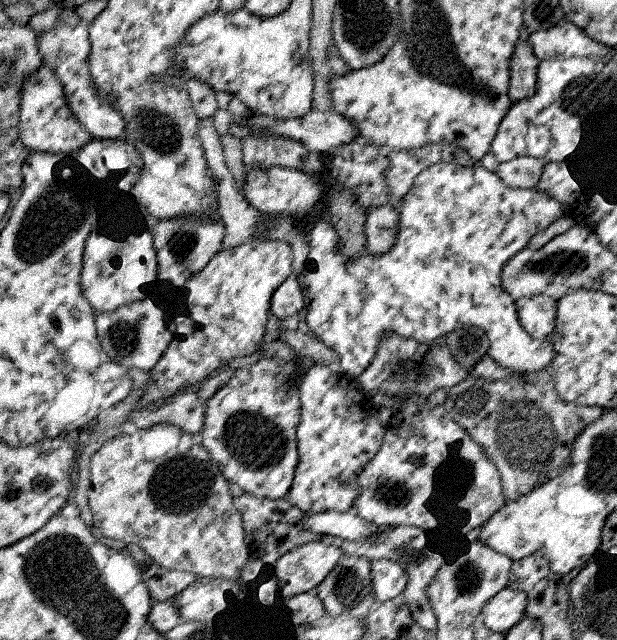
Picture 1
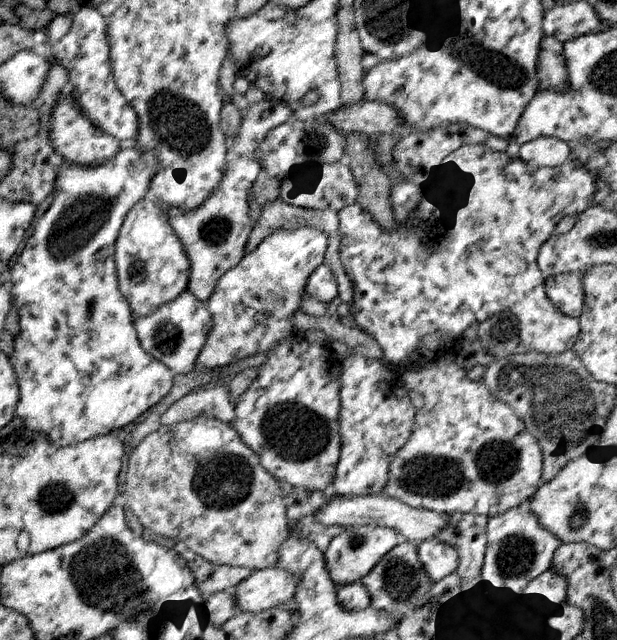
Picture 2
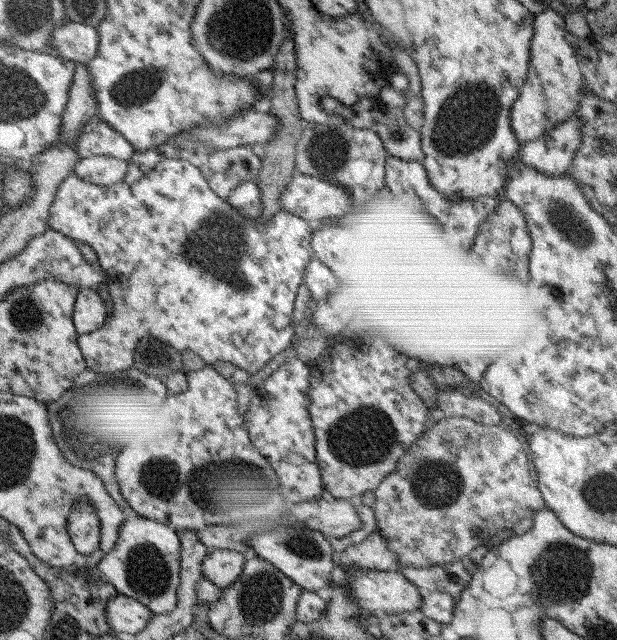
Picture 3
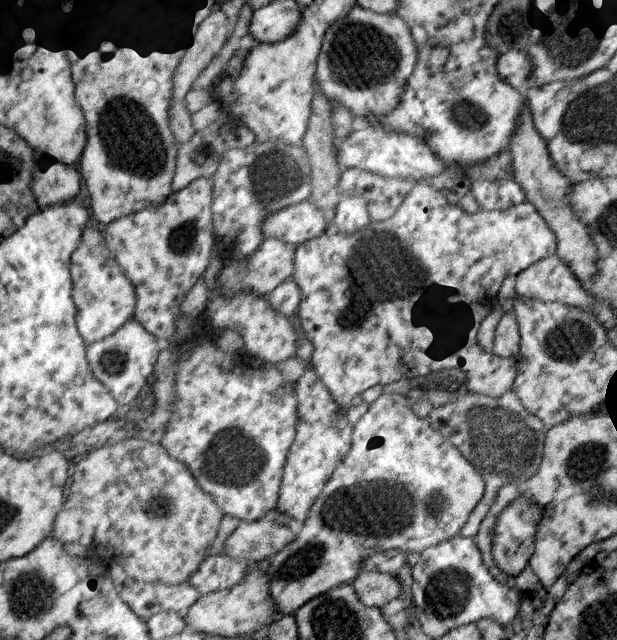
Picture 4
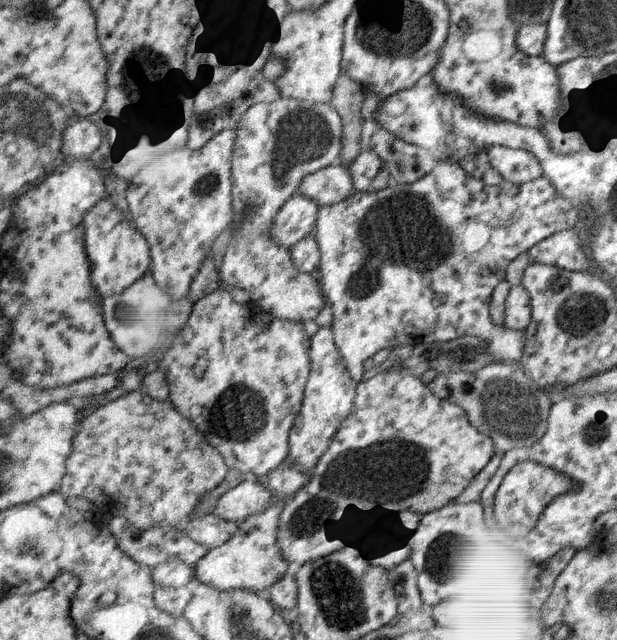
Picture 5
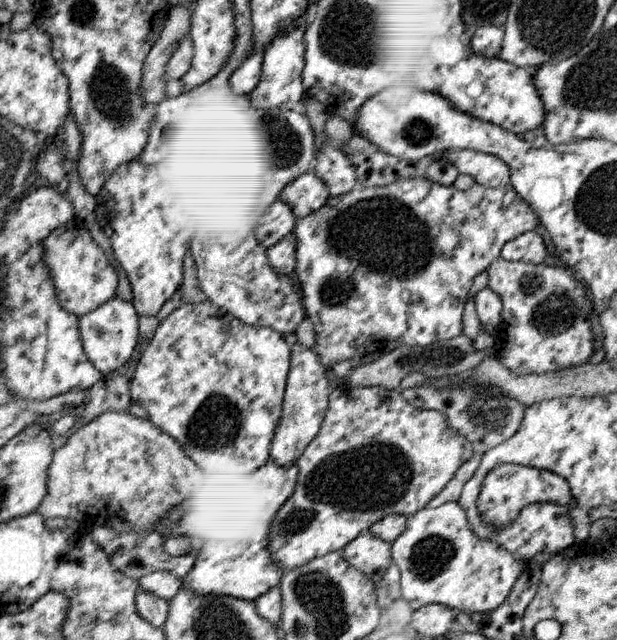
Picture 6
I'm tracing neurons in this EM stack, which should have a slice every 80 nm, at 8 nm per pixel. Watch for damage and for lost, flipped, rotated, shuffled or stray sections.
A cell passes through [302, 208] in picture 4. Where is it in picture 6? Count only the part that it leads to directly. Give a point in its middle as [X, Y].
[309, 194]

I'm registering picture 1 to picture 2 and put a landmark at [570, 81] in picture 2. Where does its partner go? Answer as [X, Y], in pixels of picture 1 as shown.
[546, 102]

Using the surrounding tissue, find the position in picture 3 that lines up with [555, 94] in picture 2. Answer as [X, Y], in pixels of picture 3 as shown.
[86, 114]

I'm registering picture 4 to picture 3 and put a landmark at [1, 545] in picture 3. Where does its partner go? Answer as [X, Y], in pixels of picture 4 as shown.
[595, 571]

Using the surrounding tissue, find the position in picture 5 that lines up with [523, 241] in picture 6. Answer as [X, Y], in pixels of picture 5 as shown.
[553, 240]

